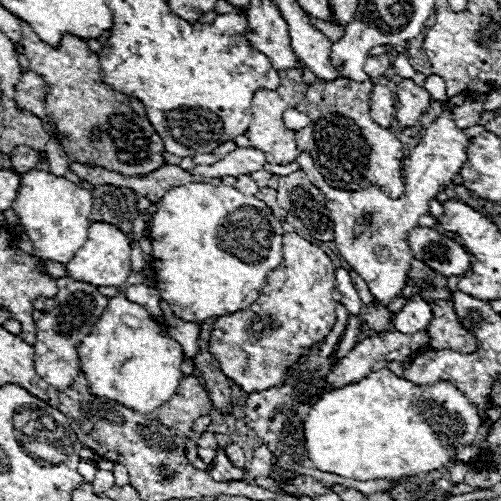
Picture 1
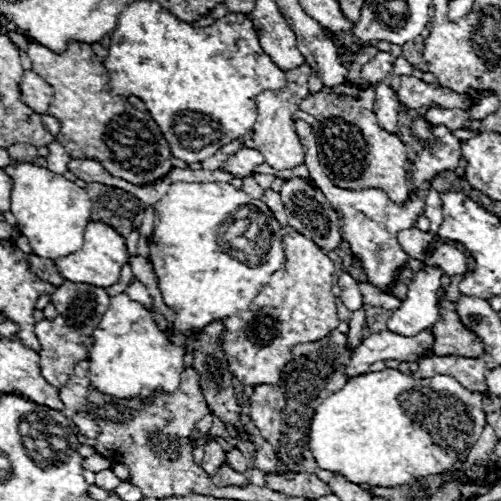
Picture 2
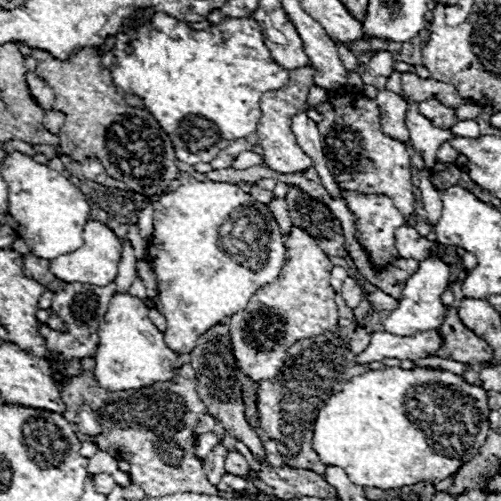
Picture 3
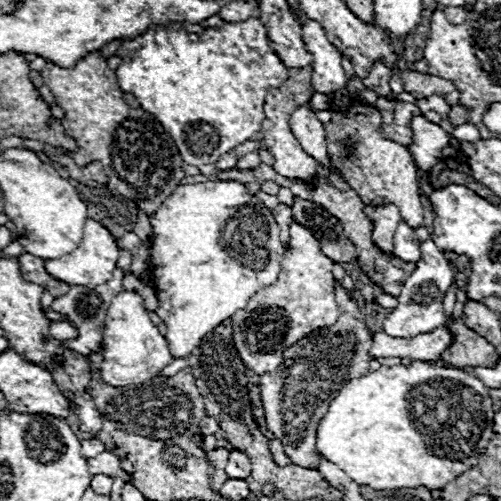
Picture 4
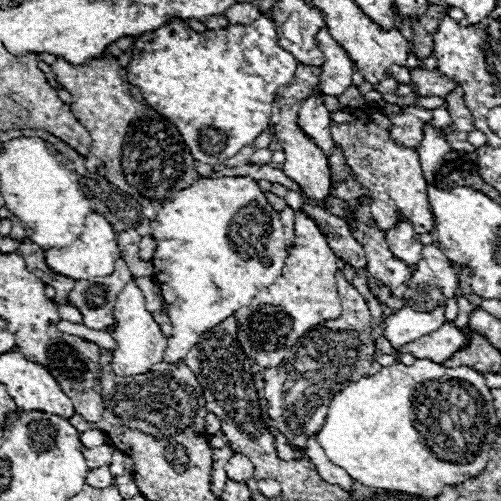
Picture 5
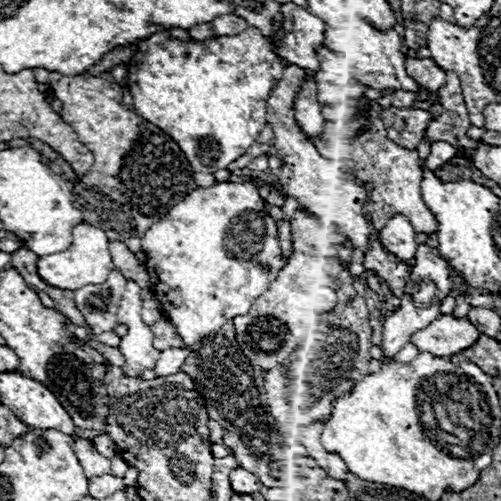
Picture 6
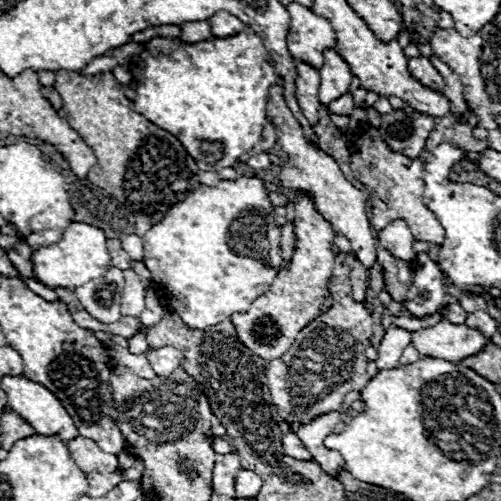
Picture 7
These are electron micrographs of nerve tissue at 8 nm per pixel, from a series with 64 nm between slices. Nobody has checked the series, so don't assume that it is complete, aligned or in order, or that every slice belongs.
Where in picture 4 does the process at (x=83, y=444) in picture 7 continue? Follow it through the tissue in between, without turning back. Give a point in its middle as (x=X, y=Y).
(x=105, y=463)

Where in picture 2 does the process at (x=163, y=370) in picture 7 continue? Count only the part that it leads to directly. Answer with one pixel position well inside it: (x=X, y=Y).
(x=214, y=248)

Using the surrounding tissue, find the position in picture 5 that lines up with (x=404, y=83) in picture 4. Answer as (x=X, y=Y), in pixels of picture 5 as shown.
(x=412, y=84)

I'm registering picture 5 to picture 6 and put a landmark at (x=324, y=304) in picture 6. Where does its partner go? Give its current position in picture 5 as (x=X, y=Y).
(x=329, y=307)

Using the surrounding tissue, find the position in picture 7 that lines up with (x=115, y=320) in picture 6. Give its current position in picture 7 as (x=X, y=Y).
(x=115, y=316)

